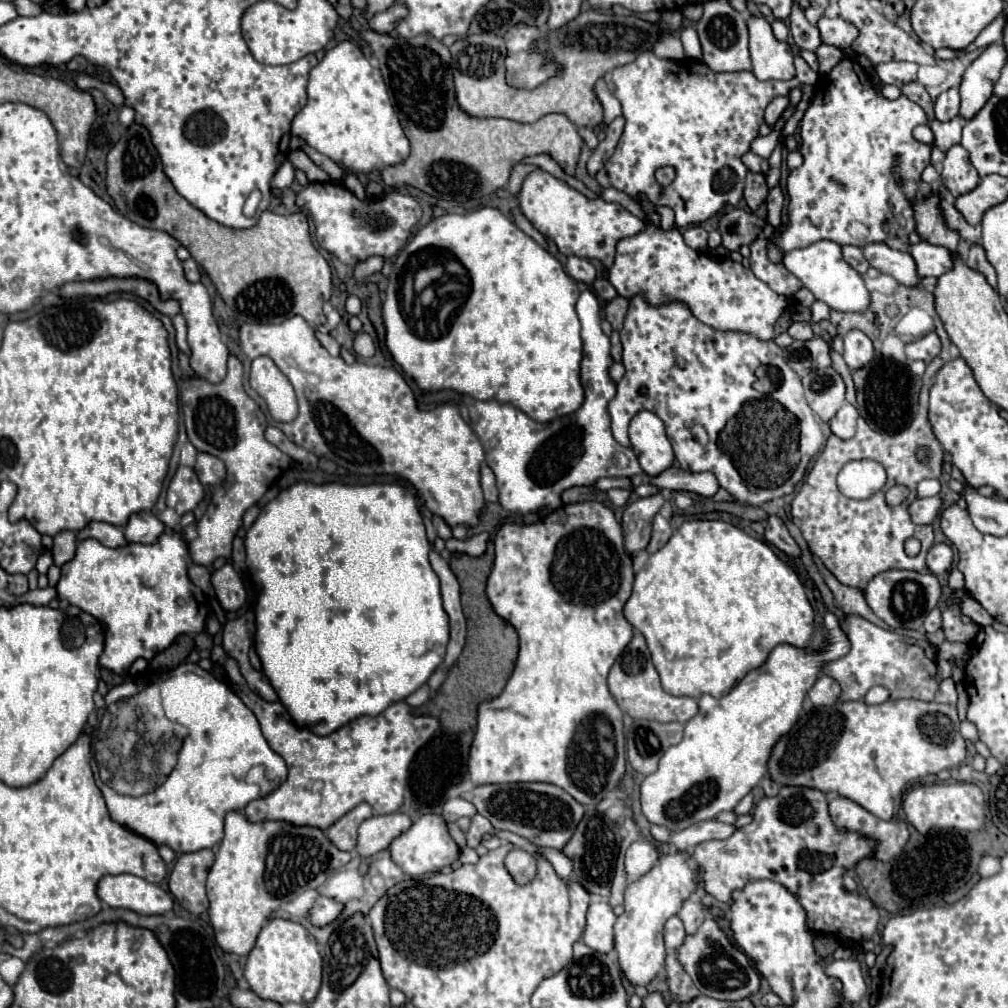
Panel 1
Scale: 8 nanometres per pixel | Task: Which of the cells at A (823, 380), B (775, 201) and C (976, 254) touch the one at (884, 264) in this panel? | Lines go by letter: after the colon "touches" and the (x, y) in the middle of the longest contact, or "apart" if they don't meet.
A: apart
B: apart
C: apart

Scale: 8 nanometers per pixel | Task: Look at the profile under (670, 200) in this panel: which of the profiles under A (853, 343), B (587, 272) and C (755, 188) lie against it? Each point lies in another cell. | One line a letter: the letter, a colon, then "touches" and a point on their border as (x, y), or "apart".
A: apart
B: apart
C: touches (743, 185)

